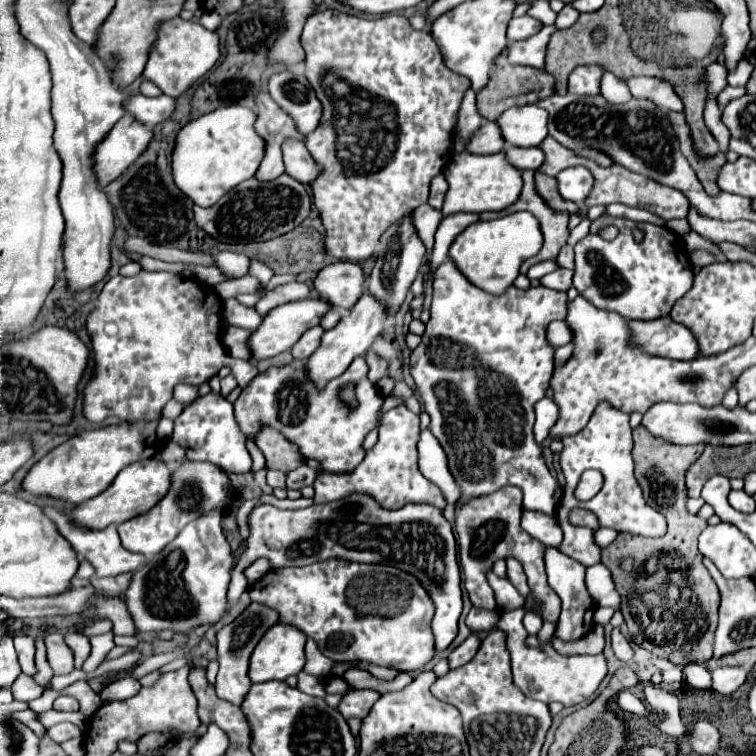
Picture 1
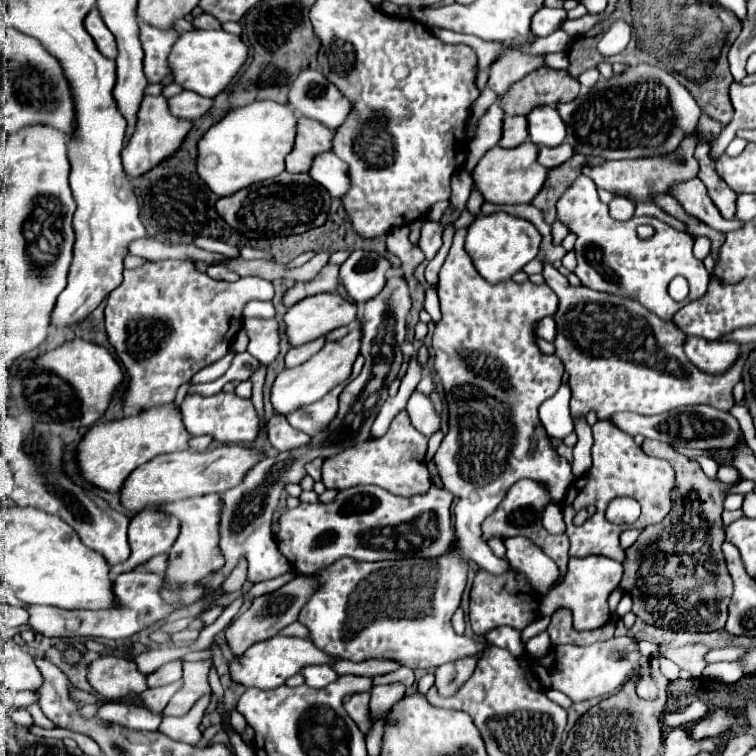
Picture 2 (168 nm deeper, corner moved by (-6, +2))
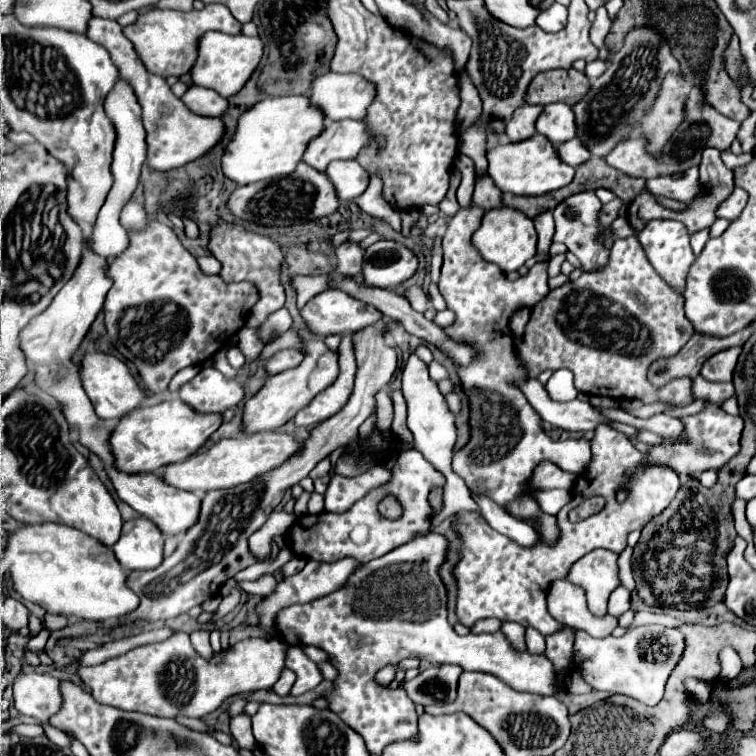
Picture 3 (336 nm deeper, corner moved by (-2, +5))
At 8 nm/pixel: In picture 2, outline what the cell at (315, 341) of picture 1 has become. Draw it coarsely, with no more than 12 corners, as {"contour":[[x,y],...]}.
{"contour":[[325,338],[291,348],[285,354],[285,368],[295,368],[317,354]]}

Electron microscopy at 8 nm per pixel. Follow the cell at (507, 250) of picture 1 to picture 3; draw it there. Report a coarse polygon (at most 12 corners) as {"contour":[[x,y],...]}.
{"contour":[[487,211],[471,243],[503,273],[535,255],[525,213]]}

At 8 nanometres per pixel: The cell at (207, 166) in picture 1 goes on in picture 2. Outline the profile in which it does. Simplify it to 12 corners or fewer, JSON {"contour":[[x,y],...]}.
{"contour":[[235,108],[199,140],[215,194],[281,174],[297,116]]}

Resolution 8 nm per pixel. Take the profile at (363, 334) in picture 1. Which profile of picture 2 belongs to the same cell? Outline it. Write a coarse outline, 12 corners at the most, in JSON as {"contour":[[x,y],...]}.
{"contour":[[361,324],[283,370],[271,404],[289,416],[345,382],[361,346]]}

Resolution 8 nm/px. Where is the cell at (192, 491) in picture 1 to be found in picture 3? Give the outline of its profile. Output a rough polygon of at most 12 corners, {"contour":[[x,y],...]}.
{"contour":[[145,517],[123,523],[115,557],[125,571],[163,561],[163,533]]}

